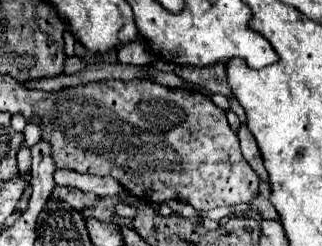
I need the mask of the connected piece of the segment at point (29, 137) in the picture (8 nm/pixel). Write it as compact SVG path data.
M28 124L24 130L24 142L20 148L32 148L36 144L36 136L40 136L40 128L36 124Z

